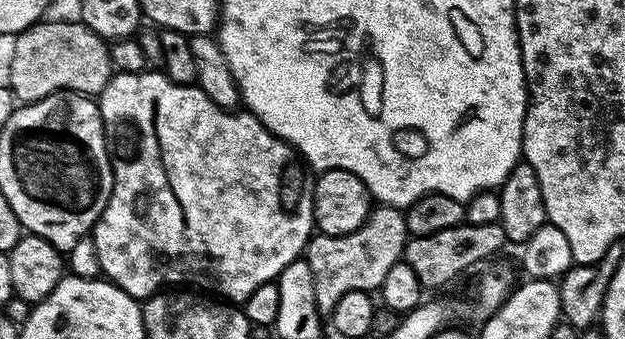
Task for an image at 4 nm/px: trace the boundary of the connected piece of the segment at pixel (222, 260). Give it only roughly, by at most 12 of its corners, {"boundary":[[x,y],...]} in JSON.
{"boundary":[[160,70],[98,97],[123,292],[243,302],[314,235],[306,164]]}

